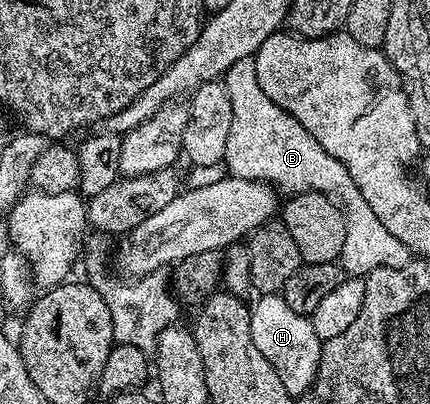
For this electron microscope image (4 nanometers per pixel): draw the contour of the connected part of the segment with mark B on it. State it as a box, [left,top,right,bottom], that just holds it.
[221,57,413,276]

